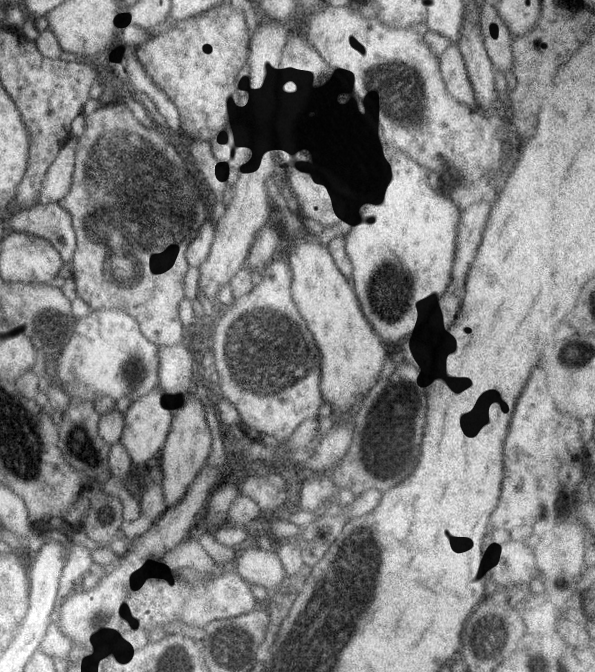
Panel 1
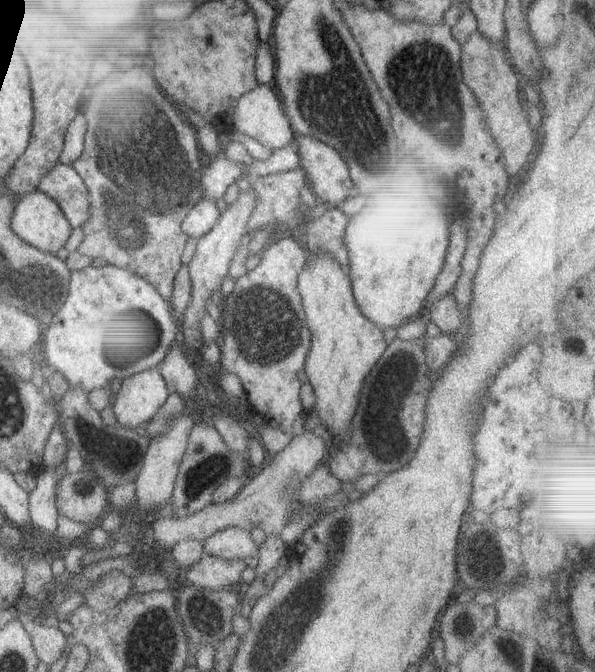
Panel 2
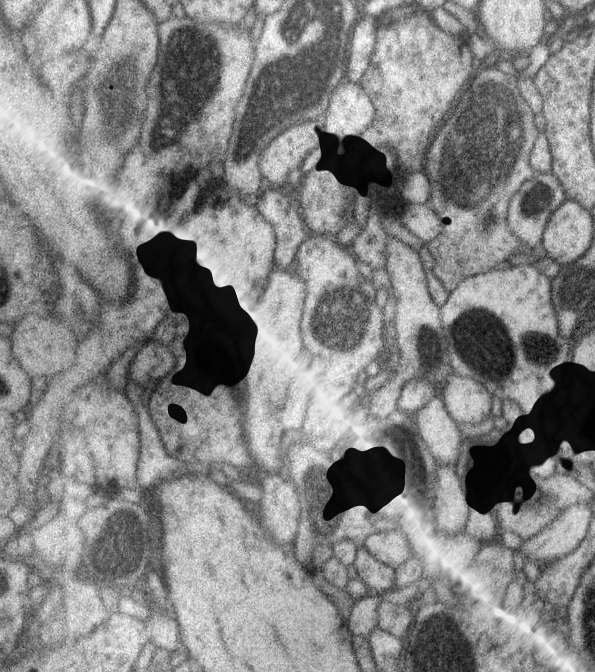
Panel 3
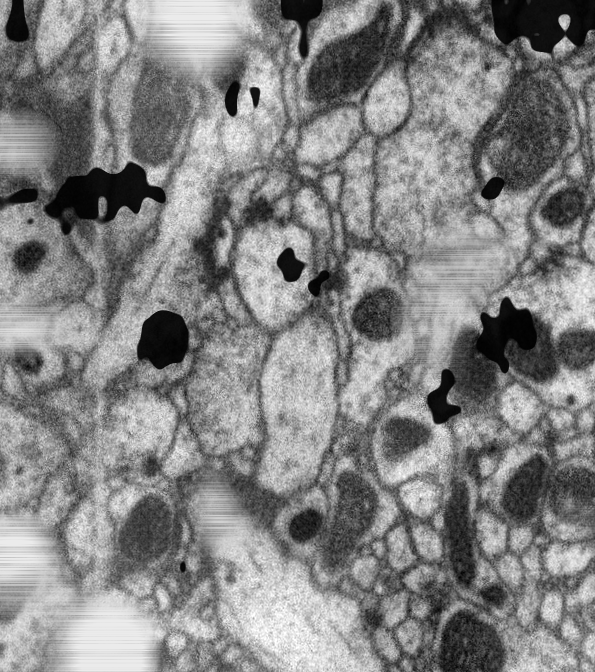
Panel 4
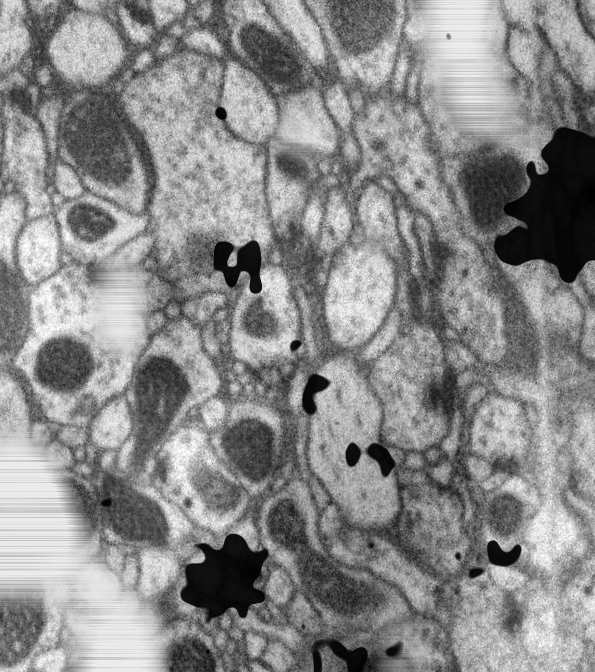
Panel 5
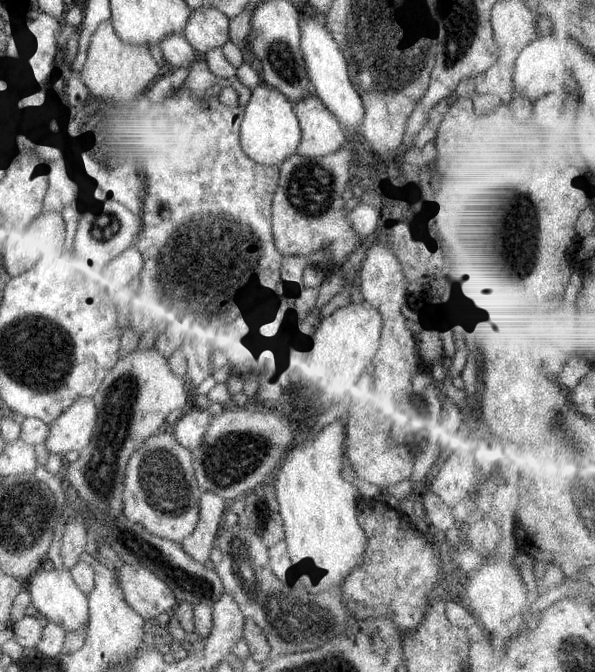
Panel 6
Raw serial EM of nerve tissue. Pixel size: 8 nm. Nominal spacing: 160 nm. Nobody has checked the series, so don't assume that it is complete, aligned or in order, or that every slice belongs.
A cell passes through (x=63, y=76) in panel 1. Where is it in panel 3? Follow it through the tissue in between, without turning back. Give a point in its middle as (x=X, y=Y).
(x=566, y=82)

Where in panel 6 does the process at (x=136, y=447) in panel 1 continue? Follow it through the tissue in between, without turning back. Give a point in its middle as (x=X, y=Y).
(x=70, y=431)

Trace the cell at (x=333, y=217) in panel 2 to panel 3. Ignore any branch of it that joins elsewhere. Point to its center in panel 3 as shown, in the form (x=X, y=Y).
(x=288, y=220)

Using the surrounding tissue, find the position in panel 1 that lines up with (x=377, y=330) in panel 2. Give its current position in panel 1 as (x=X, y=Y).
(x=379, y=349)

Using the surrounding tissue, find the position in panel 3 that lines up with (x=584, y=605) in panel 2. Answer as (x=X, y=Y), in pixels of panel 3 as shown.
(x=15, y=586)

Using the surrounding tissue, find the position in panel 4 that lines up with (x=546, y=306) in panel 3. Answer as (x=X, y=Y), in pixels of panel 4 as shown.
(x=585, y=303)

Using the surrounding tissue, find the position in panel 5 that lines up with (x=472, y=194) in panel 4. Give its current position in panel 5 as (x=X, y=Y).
(x=164, y=203)

